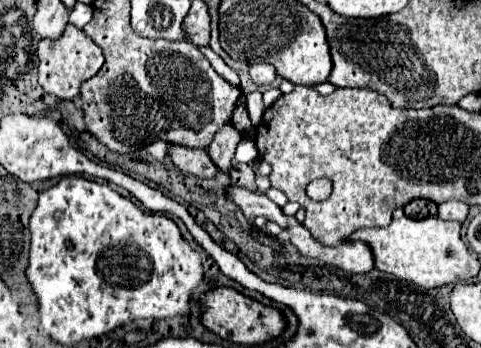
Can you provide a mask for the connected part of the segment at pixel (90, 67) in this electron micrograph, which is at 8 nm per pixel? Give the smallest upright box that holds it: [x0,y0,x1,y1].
[37,24,103,100]

